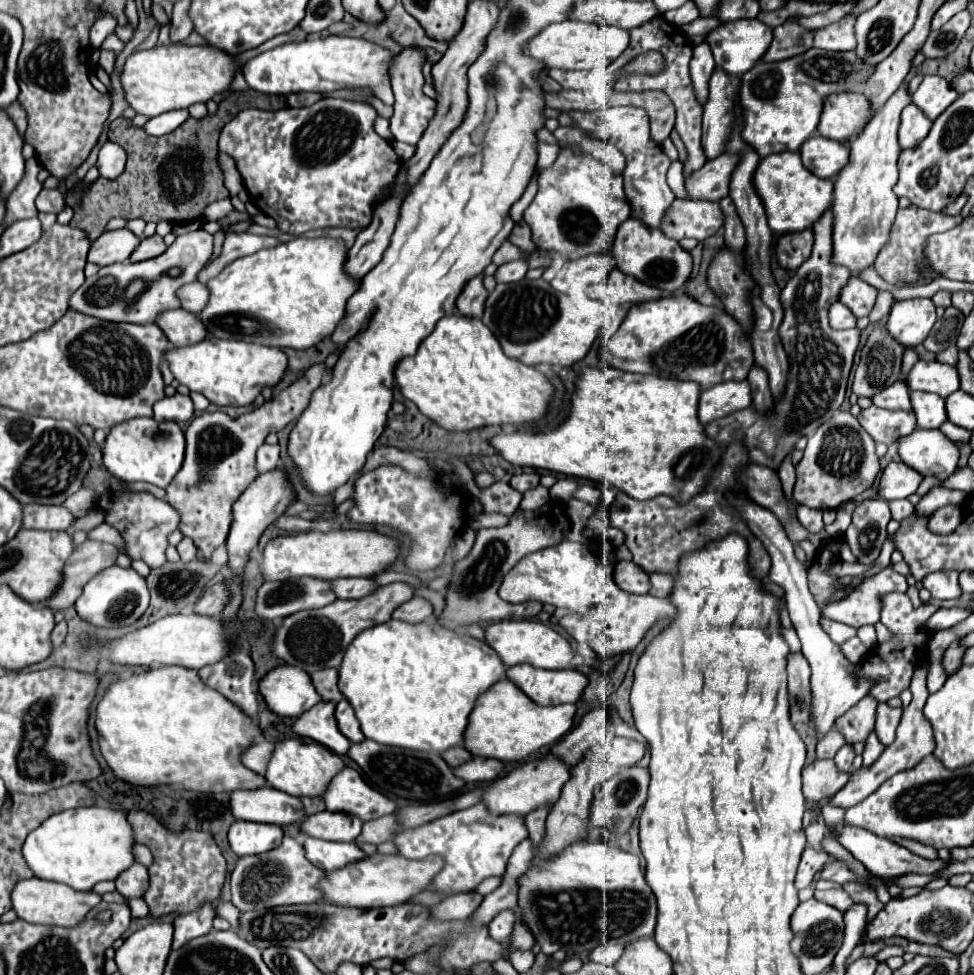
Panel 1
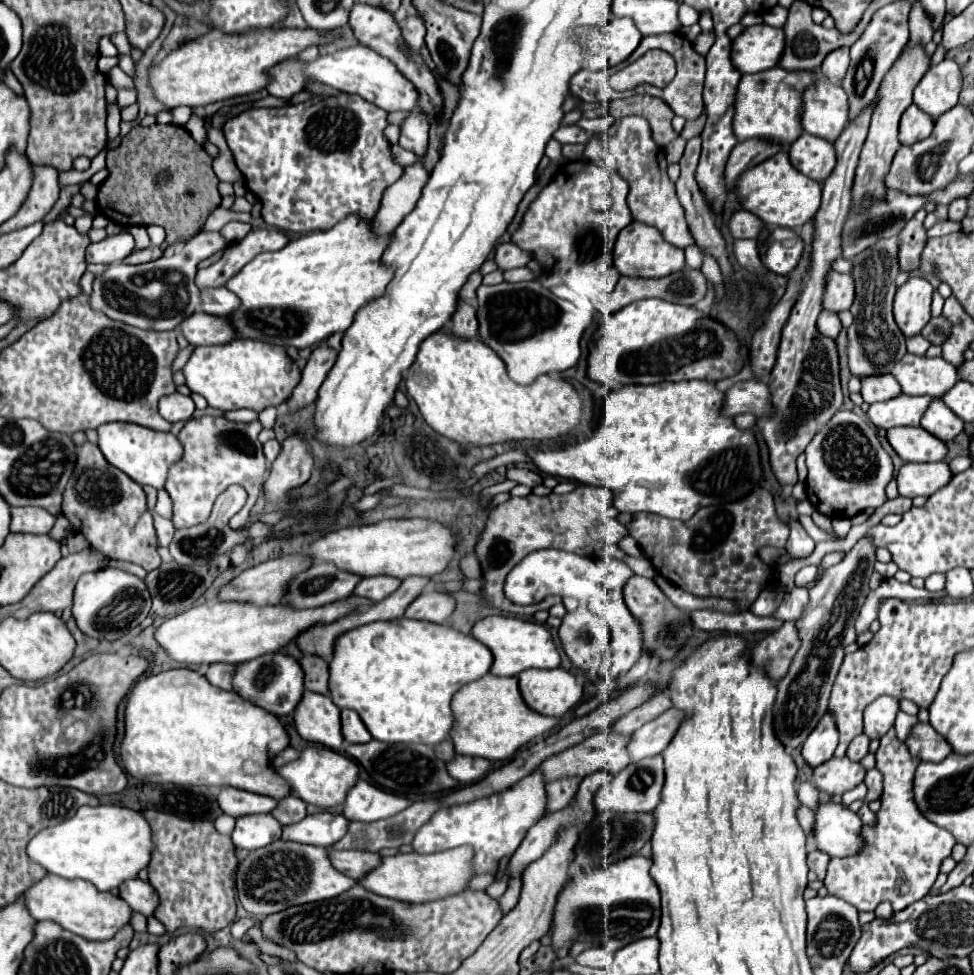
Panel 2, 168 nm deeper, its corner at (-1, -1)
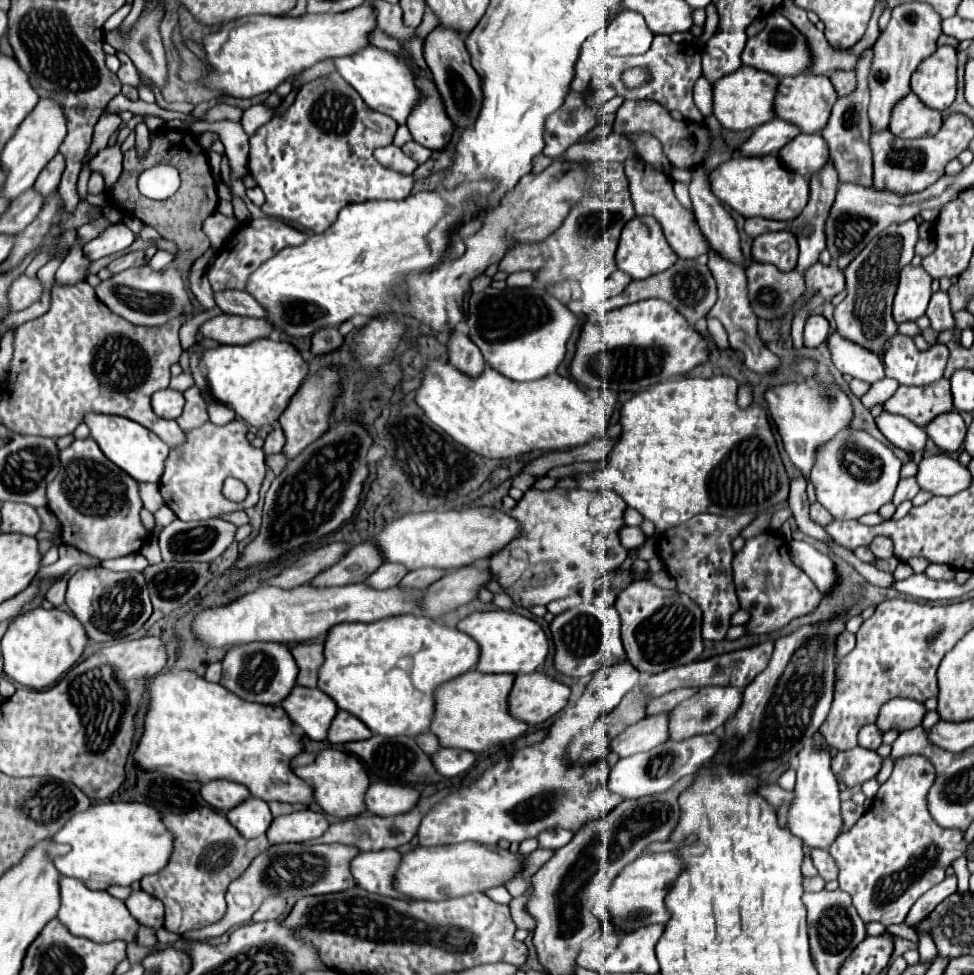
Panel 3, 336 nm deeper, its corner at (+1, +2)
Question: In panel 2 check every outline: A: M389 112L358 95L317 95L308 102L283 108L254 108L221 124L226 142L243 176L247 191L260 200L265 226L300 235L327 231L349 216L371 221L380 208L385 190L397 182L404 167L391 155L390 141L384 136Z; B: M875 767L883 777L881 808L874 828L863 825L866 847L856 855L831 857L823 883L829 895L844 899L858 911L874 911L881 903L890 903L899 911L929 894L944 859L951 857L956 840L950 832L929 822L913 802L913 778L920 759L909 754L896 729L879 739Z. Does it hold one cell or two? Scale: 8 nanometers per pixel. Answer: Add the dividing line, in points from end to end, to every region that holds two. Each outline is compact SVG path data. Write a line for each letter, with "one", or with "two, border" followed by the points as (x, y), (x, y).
A: one
B: one

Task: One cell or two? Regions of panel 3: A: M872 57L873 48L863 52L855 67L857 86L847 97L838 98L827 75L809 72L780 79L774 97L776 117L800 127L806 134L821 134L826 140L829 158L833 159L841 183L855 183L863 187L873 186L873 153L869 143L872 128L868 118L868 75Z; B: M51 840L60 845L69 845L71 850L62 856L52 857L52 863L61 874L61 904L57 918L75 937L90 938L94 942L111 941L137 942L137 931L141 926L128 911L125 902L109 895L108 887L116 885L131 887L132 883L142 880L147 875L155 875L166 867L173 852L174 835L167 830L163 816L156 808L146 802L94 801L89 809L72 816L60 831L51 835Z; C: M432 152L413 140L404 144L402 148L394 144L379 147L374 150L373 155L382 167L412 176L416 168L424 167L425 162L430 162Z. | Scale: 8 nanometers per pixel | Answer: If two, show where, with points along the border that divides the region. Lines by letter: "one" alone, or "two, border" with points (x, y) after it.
A: two, border (839, 98), (830, 108), (829, 118), (821, 133)
B: two, border (61, 876), (79, 878), (90, 889), (105, 891)
C: two, border (401, 148), (410, 157), (419, 166)

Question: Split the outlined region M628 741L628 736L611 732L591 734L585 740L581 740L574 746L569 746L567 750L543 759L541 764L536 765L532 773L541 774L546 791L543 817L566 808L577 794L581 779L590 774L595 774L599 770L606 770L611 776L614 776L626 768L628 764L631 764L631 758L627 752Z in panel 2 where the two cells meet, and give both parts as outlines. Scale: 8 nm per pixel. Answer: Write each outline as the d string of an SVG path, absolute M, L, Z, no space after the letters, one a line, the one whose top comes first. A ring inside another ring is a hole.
M611 732L591 734L590 737L581 740L576 745L569 746L567 750L543 759L541 764L535 766L532 773L540 773L545 785L561 780L562 778L578 777L584 779L599 770L606 770L611 776L614 776L618 772L621 772L623 768L626 768L628 764L631 764L631 758L627 752L628 741L628 736Z
M570 777L545 785L546 803L543 817L566 808L577 794L580 782L581 778Z

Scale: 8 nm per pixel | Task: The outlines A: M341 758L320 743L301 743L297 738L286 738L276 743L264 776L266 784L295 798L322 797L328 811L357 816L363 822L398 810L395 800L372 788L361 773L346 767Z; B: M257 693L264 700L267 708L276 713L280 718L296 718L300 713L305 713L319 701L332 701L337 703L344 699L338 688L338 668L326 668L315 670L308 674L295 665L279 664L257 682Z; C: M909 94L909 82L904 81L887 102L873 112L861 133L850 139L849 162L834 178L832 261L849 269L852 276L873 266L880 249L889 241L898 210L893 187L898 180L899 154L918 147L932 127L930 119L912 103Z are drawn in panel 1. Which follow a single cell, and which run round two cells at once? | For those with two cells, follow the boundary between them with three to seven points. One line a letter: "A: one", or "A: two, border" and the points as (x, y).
A: two, border (345, 767), (330, 781), (322, 796)
B: two, border (310, 674), (312, 686), (322, 699)
C: two, border (911, 101), (901, 112), (897, 130), (898, 145), (902, 149)

